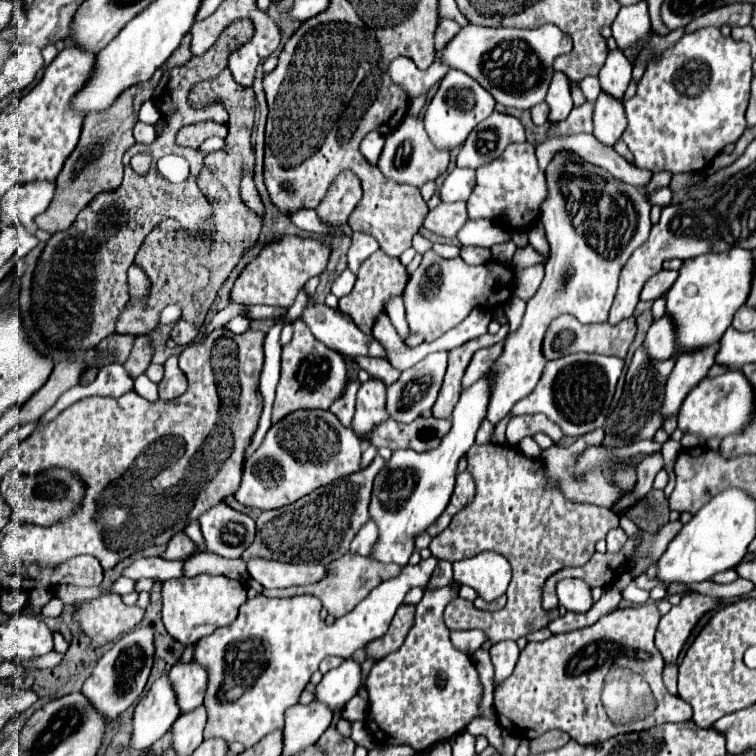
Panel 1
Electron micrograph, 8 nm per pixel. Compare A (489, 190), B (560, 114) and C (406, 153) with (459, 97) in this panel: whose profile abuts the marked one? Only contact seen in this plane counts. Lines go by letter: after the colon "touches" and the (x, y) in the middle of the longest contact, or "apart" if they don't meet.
A: apart
B: apart
C: touches (430, 139)

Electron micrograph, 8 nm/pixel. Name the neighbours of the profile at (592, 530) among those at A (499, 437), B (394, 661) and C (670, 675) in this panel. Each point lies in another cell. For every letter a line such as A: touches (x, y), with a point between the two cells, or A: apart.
A: touches (499, 443)
B: touches (443, 612)
C: apart

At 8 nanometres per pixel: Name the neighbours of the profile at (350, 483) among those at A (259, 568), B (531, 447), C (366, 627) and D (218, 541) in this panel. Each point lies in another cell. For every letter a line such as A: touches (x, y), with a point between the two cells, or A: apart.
A: touches (286, 561)
B: apart
C: apart
D: touches (252, 541)

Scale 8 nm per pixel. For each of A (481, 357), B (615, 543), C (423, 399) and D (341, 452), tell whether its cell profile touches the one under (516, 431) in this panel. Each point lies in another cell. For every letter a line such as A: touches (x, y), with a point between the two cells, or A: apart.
A: apart
B: apart
C: apart
D: apart

